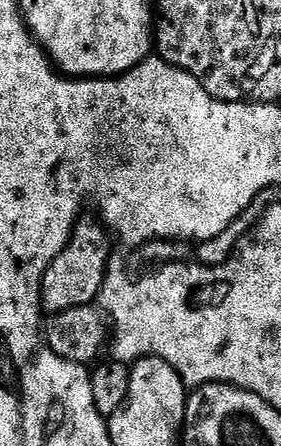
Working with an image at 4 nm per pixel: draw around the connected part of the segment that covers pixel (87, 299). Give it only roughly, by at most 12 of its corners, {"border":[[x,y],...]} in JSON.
{"border":[[79,219],[42,276],[53,314],[102,296],[112,240]]}

